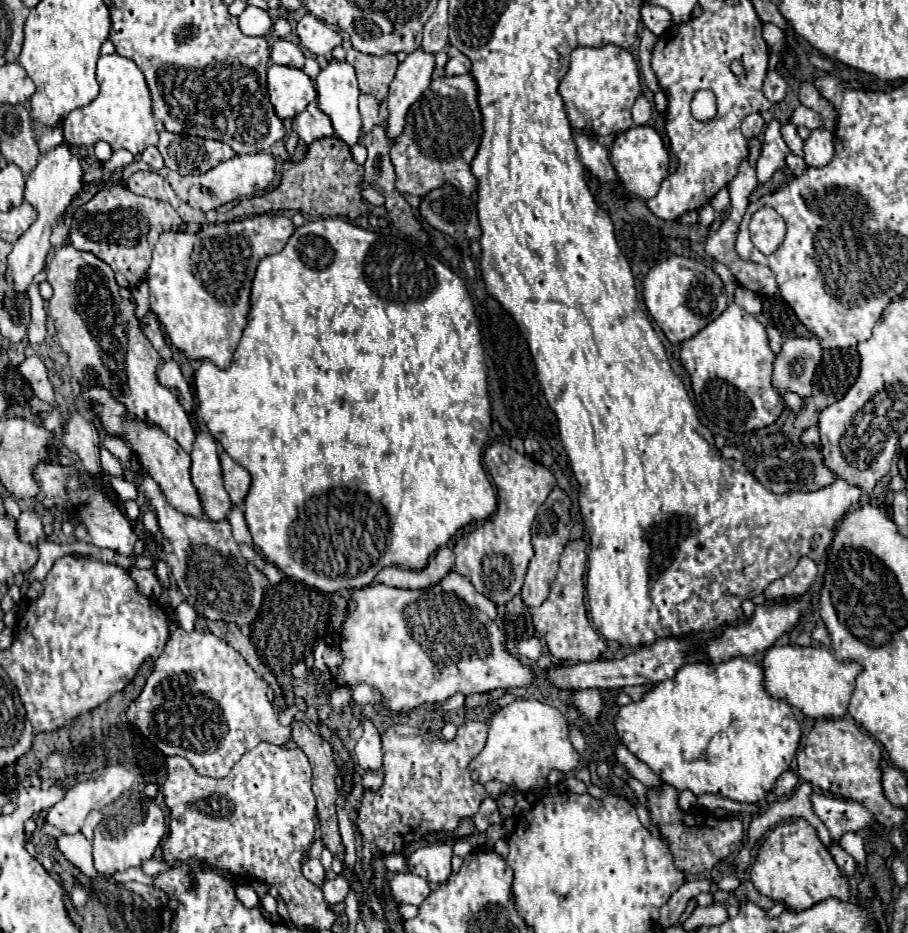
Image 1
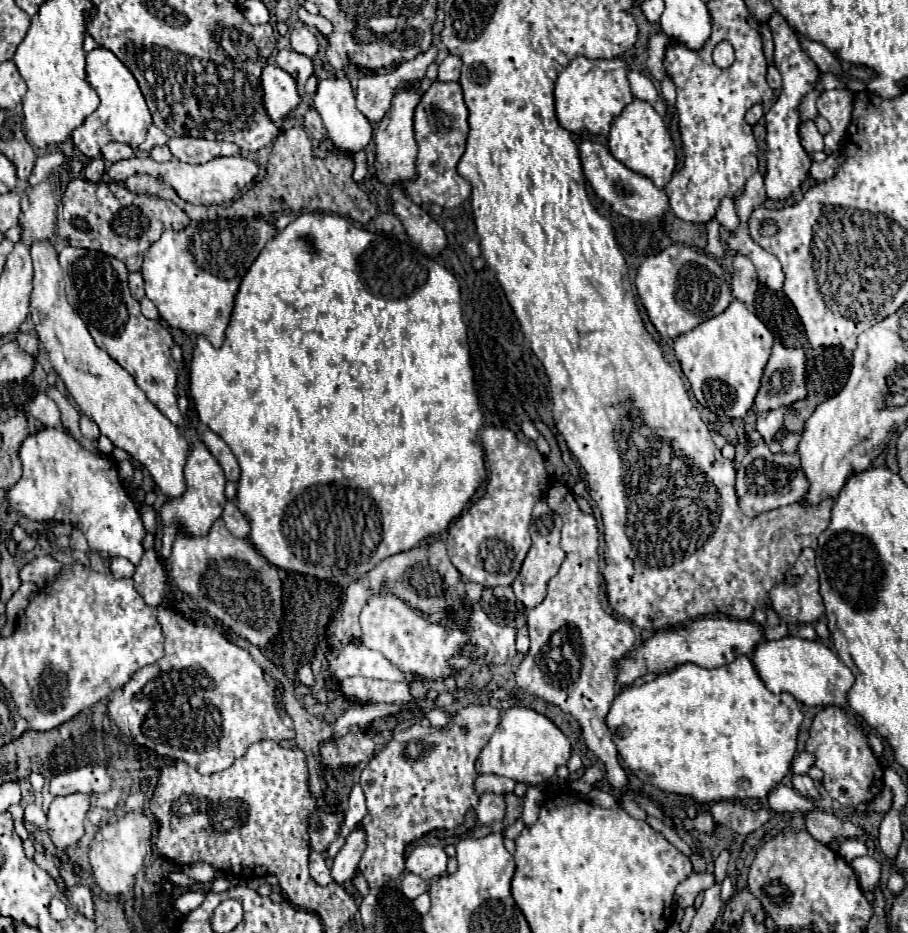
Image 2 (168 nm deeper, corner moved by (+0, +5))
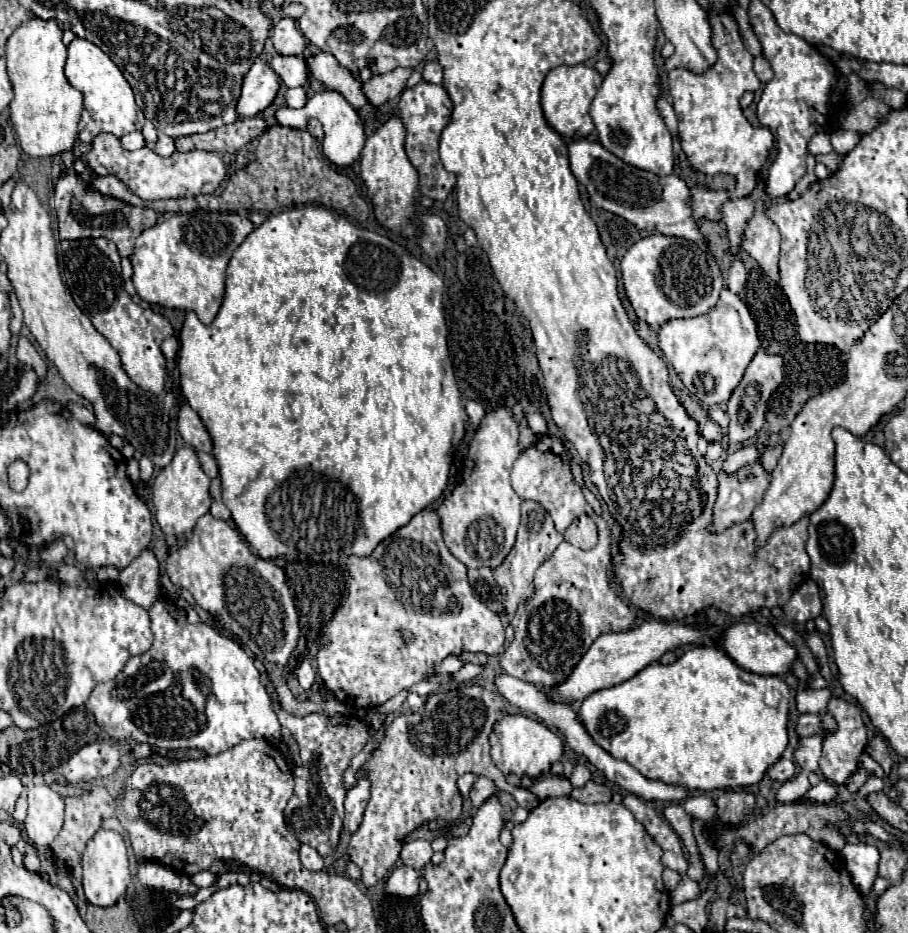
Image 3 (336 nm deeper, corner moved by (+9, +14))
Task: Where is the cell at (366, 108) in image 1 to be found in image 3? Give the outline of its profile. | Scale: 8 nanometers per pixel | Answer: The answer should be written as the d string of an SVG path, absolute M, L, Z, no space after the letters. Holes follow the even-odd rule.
M397 67L389 73L383 75L373 75L371 81L363 83L363 91L367 95L367 99L371 101L371 105L381 107L383 103L387 103L389 99L395 99L397 95L403 93L405 83L409 79L413 71L405 69L405 67Z

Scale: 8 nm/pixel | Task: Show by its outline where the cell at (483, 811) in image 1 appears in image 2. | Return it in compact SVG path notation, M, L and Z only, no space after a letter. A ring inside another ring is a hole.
M482 794L480 802L476 806L476 814L478 814L478 820L482 824L488 824L488 826L502 822L502 818L504 818L504 796Z

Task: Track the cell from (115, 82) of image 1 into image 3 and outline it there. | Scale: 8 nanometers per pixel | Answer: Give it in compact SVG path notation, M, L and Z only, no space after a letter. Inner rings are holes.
M75 37L69 47L69 57L65 63L65 77L67 81L83 93L85 109L79 121L79 139L83 143L91 143L99 133L113 133L123 137L135 129L141 129L146 122L143 112L137 107L131 87L127 85L119 67L103 53L97 45L87 39Z

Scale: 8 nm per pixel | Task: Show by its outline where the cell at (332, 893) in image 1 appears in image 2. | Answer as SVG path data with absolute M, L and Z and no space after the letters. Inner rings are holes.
M360 826L348 836L346 844L342 846L342 850L338 852L338 856L334 858L334 866L332 866L332 880L338 884L344 884L348 880L354 878L360 856L364 852L364 834L360 834Z

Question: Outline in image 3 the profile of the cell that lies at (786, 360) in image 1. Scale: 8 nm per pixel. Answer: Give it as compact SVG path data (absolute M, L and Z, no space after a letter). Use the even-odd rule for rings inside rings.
M757 351L755 357L751 359L749 367L745 369L741 383L737 385L731 399L727 401L727 415L729 415L727 437L729 437L731 445L741 445L741 443L757 437L757 433L765 425L767 399L779 387L779 381L783 381L783 359L781 359L781 355L769 355L765 351Z

